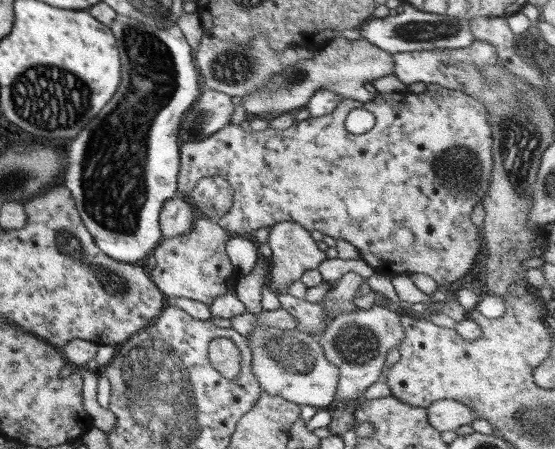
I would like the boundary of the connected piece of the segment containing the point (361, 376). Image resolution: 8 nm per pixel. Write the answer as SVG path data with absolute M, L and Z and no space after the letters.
M374 305L371 309L341 313L341 315L330 321L322 333L317 335L323 352L325 352L325 357L330 362L333 362L333 365L336 365L340 371L338 388L334 399L340 406L344 406L351 399L357 399L357 397L363 395L370 385L380 380L379 375L381 375L381 369L385 365L387 353L394 347L399 348L405 337L405 332L399 319L401 319L400 312L389 311L383 306Z

